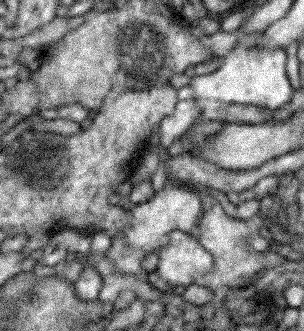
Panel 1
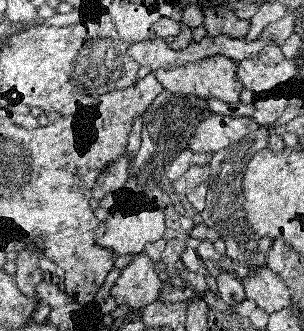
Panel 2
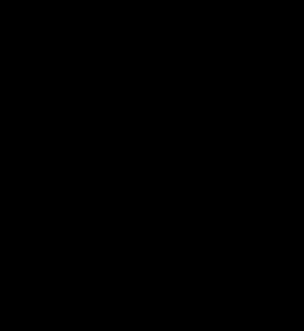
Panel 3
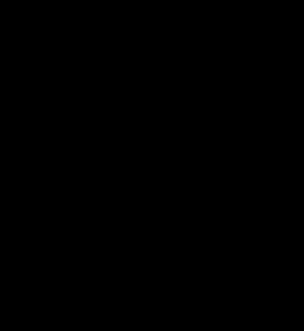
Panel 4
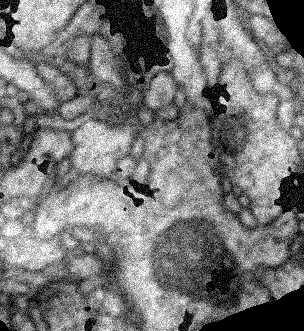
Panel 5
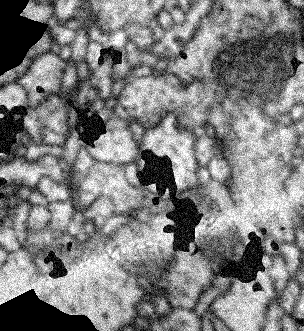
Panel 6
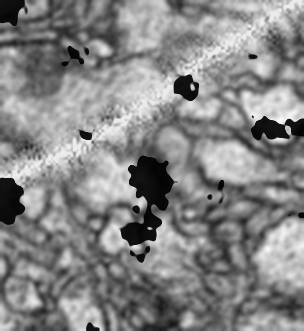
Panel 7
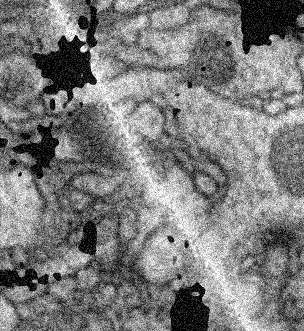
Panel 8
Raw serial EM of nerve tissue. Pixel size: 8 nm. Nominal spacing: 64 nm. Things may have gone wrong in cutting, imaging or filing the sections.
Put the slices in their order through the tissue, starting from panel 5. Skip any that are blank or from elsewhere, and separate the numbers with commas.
5, 8, 2, 6, 1, 7

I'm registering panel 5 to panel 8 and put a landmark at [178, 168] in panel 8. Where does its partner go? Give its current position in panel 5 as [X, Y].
[128, 139]

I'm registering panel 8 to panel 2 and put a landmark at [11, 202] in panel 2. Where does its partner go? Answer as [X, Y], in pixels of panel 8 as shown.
[290, 194]

